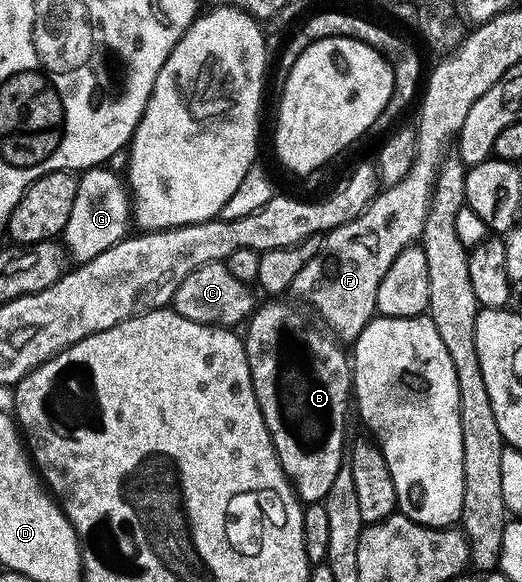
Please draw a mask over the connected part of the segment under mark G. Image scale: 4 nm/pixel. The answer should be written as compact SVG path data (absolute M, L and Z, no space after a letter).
M93 169L83 172L78 189L78 201L74 201L74 213L70 217L70 225L66 225L62 236L69 256L80 265L94 261L94 257L106 253L106 249L110 249L129 238L130 230L128 231L128 226L131 228L134 223L134 203L130 198L129 188L121 176L119 179L114 172L108 170Z

